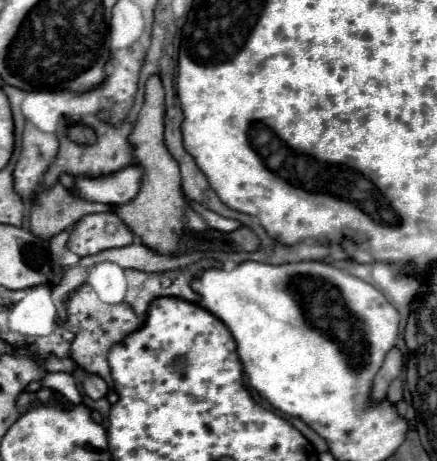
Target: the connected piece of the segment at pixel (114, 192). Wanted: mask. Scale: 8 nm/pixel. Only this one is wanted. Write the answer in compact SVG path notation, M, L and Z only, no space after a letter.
M126 166L116 174L104 174L104 178L74 178L74 188L70 190L74 196L90 202L106 202L106 204L124 204L132 200L142 182L142 172L138 166Z

